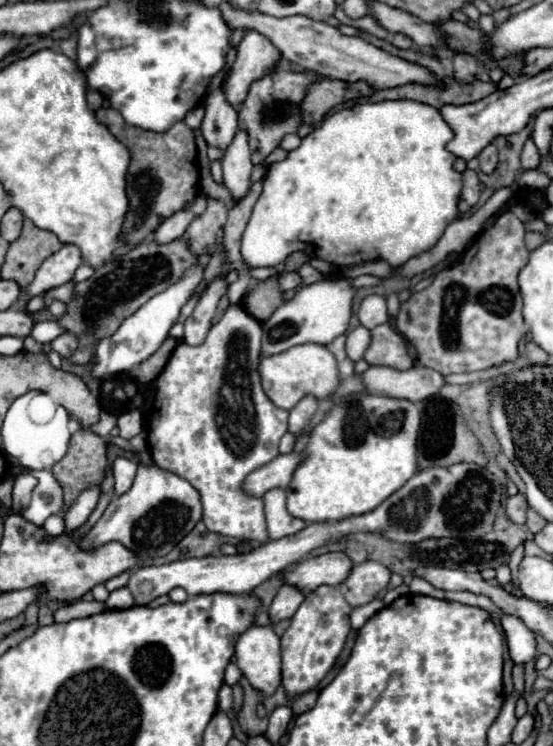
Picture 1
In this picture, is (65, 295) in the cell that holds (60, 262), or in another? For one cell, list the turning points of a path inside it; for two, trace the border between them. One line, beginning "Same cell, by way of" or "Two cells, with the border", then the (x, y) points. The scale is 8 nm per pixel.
Two cells, with the border (43, 294), (45, 291), (49, 291), (49, 289), (60, 287), (61, 285), (64, 285), (65, 283), (72, 281)

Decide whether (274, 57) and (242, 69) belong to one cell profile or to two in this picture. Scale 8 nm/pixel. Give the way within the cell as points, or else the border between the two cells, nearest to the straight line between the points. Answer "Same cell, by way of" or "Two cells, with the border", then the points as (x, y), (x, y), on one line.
Same cell, by way of (258, 56)

